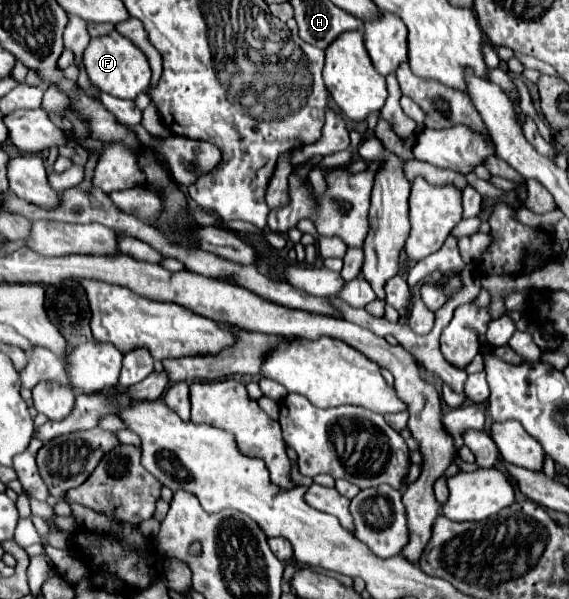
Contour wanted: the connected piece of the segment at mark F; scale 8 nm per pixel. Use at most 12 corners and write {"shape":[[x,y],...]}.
{"shape":[[117,31],[91,39],[83,65],[99,91],[135,99],[149,59]]}

